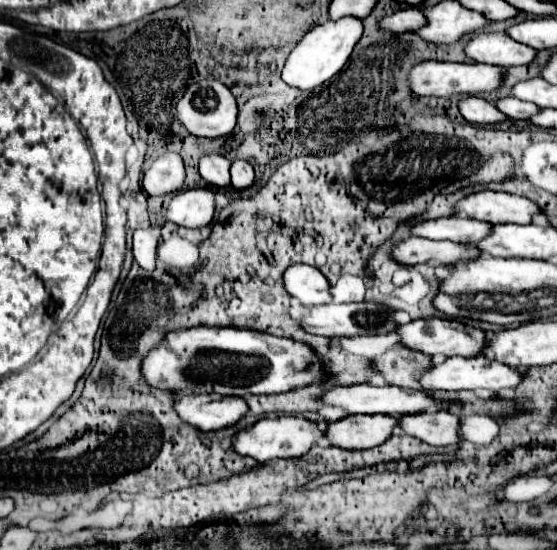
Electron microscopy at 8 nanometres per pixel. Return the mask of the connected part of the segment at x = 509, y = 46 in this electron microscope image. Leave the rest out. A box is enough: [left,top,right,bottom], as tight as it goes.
[466,32,536,66]

